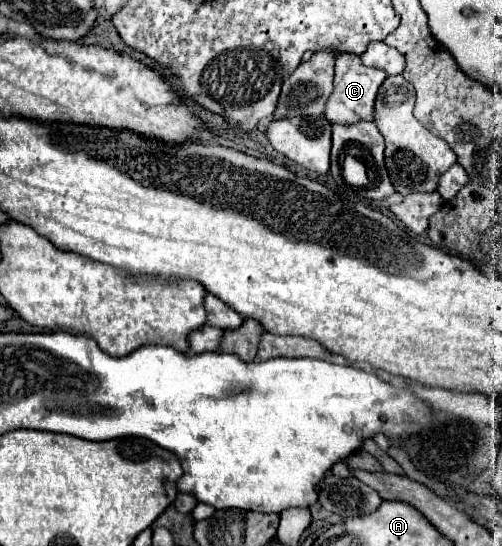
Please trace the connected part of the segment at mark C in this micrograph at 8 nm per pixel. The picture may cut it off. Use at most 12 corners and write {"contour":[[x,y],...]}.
{"contour":[[357,55],[335,57],[329,123],[373,121],[383,69]]}

